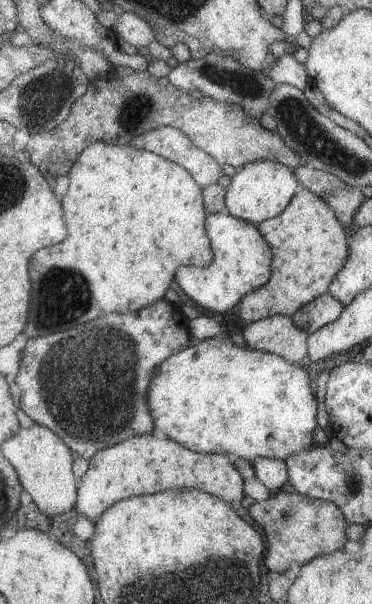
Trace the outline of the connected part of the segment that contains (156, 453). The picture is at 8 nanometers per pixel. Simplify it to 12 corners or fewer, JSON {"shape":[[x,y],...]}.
{"shape":[[144,434],[101,449],[80,479],[90,521],[120,500],[198,489],[235,506],[234,457]]}

